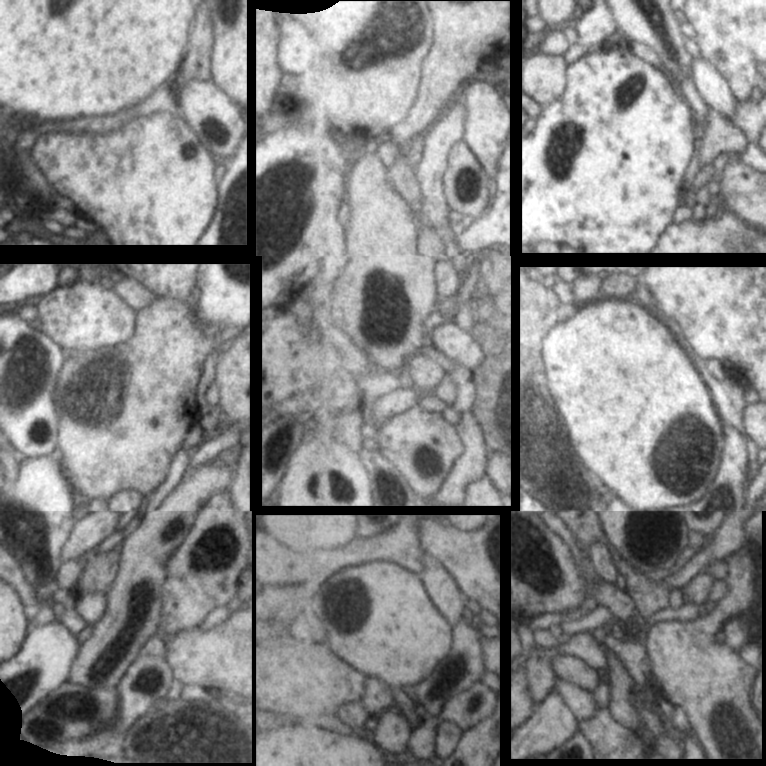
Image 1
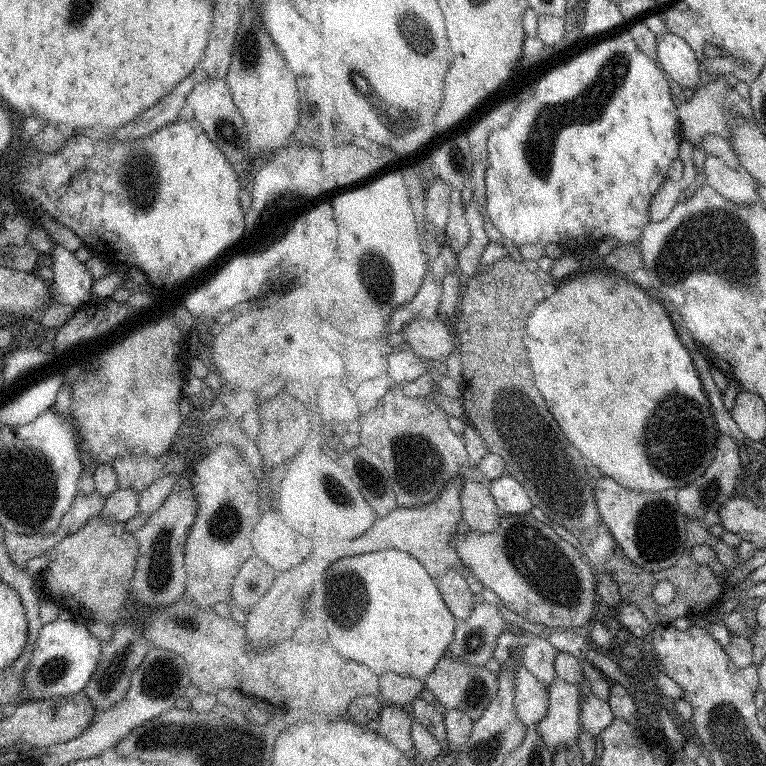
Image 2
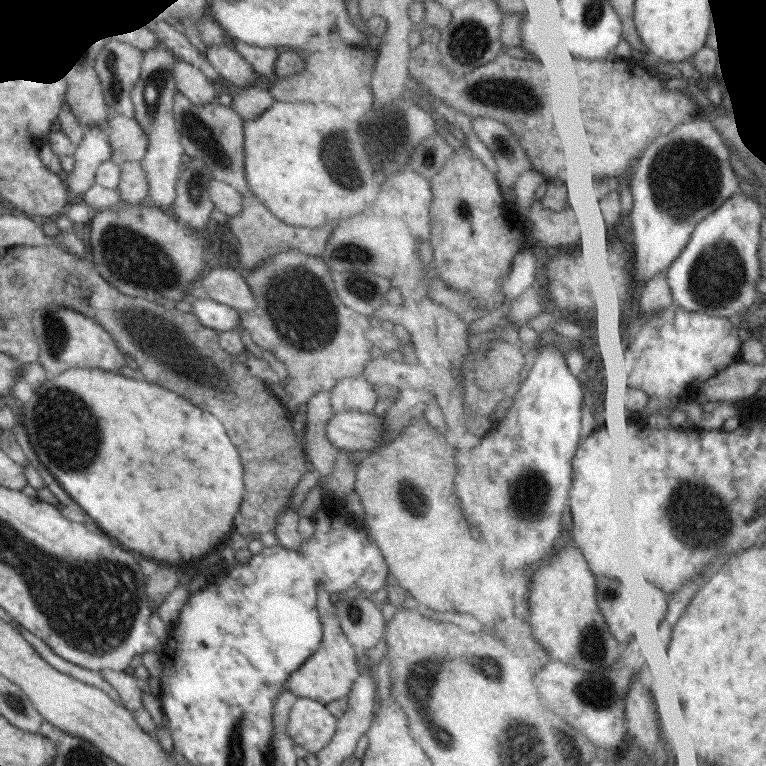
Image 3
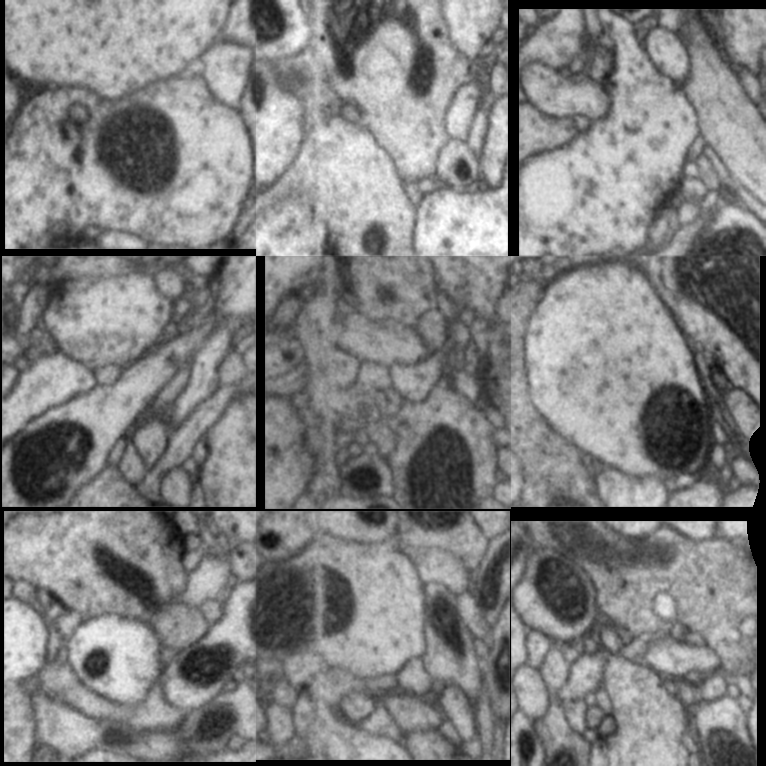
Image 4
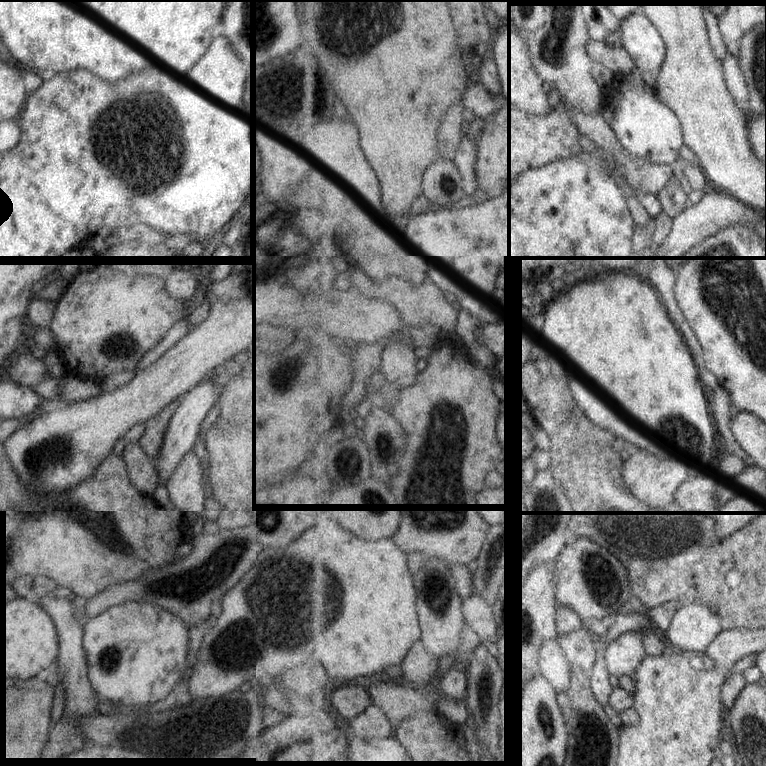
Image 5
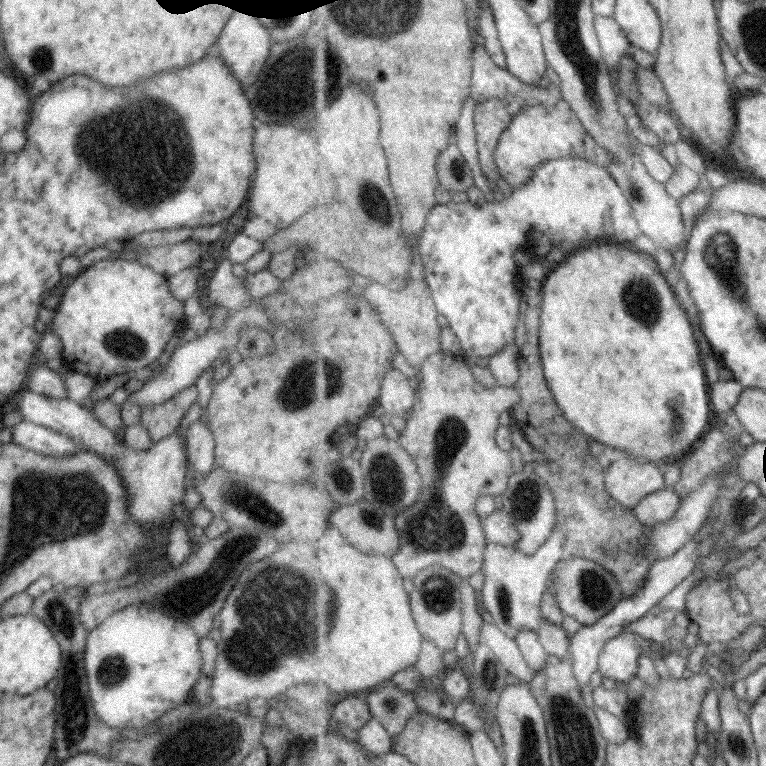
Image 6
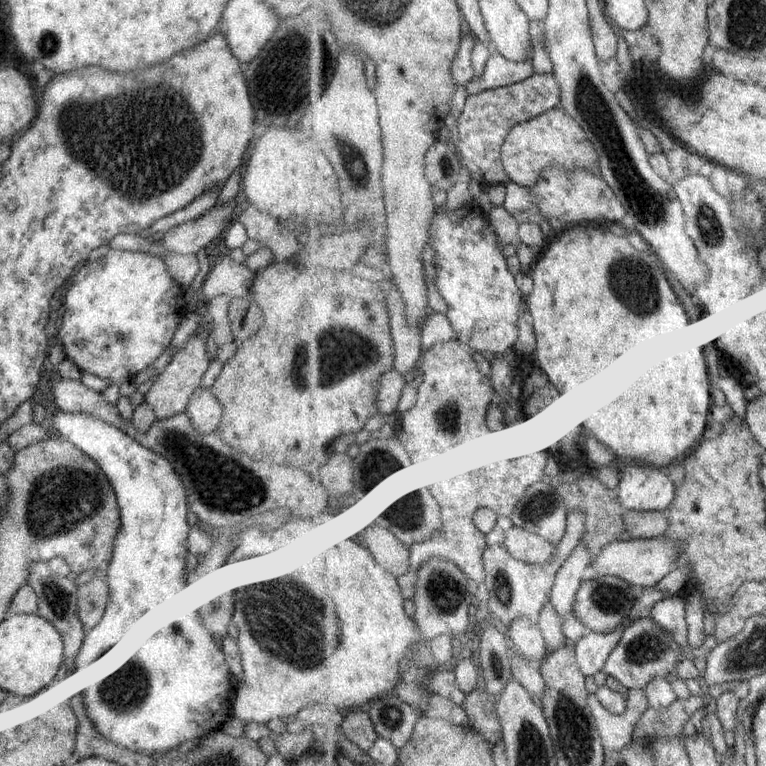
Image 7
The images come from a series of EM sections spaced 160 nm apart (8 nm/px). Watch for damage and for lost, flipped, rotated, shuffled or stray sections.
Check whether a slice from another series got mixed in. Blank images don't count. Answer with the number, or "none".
none

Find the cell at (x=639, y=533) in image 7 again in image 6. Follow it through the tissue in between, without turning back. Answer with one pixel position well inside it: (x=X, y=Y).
(x=664, y=505)

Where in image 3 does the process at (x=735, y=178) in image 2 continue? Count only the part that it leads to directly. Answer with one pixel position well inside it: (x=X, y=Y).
(x=126, y=687)

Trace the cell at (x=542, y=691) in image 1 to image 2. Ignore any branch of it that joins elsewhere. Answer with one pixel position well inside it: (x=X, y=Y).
(x=540, y=656)

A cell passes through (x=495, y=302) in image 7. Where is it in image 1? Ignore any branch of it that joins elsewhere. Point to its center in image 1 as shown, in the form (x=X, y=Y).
(x=604, y=170)

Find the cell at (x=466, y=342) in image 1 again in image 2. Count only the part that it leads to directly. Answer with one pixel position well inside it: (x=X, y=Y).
(x=429, y=339)

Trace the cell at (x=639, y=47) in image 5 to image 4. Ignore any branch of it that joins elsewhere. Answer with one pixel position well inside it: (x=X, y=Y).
(x=664, y=47)

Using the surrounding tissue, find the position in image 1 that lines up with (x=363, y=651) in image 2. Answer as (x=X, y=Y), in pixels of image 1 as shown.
(x=354, y=659)

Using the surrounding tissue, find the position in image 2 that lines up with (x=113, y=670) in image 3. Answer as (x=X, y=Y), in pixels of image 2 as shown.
(x=717, y=186)

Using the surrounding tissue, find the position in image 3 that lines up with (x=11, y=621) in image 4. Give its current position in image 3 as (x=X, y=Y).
(x=668, y=34)

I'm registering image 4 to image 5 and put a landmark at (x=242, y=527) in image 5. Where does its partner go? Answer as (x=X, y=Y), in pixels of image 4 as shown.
(x=235, y=538)

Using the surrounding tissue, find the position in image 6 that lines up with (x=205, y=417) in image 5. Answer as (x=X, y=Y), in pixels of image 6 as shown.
(x=203, y=416)

